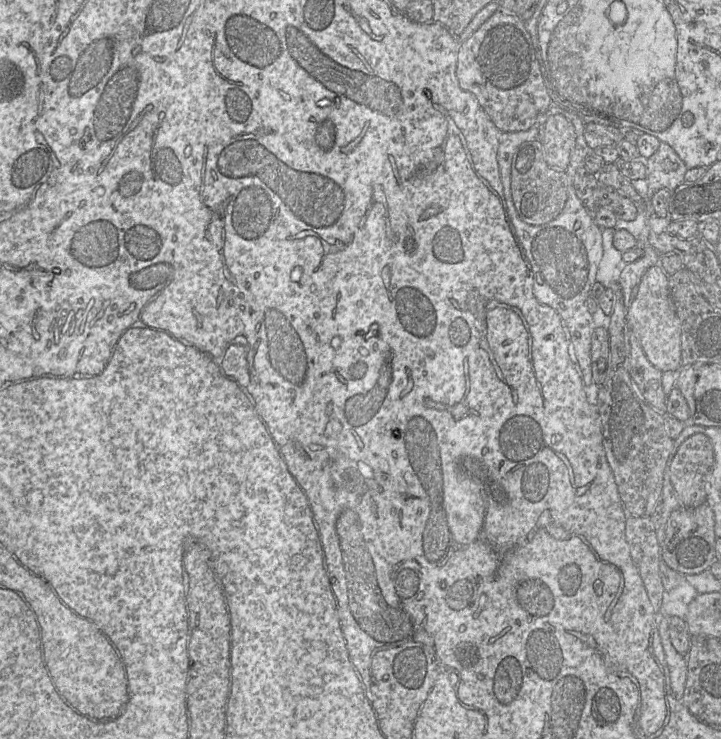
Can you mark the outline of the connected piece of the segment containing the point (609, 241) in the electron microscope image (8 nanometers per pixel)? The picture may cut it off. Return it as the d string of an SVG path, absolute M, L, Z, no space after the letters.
M602 228L603 256L599 263L596 281L606 288L619 292L619 277L624 264L622 252L613 245L615 228Z

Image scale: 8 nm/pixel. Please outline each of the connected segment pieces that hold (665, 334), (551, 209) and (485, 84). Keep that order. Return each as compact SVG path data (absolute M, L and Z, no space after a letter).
M660 265L650 267L642 276L638 287L637 293L630 305L627 307L626 321L633 332L649 361L660 371L679 371L682 367L681 359L681 324L677 317L675 307L671 298L668 275Z
M539 139L522 143L514 154L511 166L510 188L517 216L529 225L543 225L555 219L562 211L568 196L566 171L553 169L544 158Z
M505 10L496 11L468 39L460 43L456 76L460 88L475 98L498 132L528 130L552 106L525 22L518 15Z

